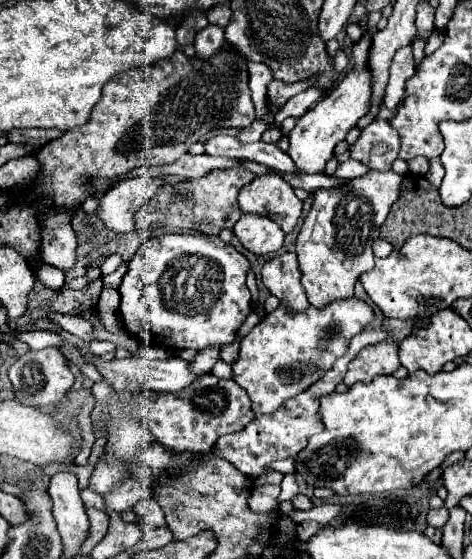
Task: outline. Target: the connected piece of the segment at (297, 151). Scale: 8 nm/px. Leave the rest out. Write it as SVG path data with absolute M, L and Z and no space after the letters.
M365 32L365 36L353 44L353 68L347 70L345 78L331 88L319 102L315 108L311 108L309 112L305 112L297 126L289 132L289 156L293 158L293 162L297 164L299 170L303 170L305 174L315 174L315 172L323 172L325 170L325 162L333 156L335 146L345 140L347 132L351 128L357 126L357 122L369 114L371 108L371 94L373 94L373 74L369 72L369 48L371 48L371 40L373 34Z

